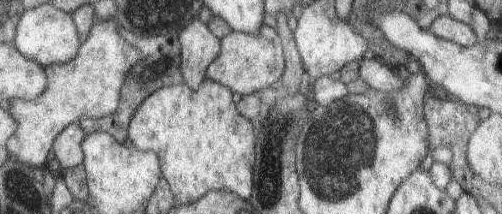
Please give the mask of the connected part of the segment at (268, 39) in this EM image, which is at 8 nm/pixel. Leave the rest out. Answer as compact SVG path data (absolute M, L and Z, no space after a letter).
M262 25L262 29L256 35L228 33L222 39L222 53L218 55L218 59L214 59L214 63L210 63L210 69L206 71L206 79L220 83L228 87L230 93L238 93L240 97L244 97L270 87L274 81L282 77L284 67L284 47L278 33L272 27Z

